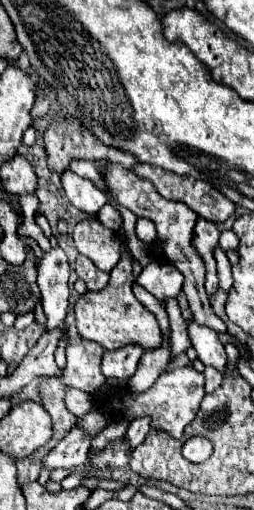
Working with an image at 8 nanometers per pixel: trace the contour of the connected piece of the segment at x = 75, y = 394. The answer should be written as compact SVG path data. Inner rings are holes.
M67 387L65 396L66 406L68 410L77 418L83 417L93 407L92 397L79 389Z

